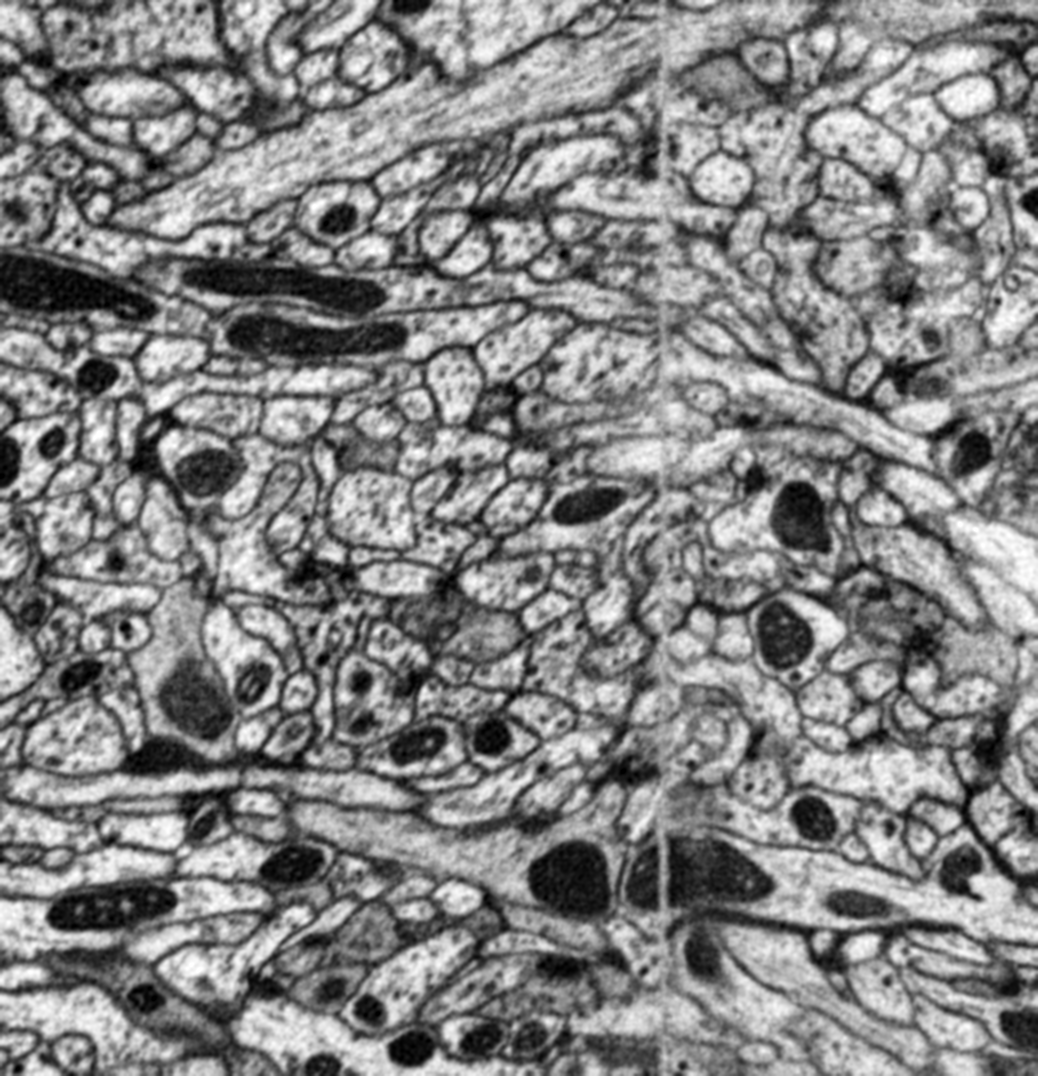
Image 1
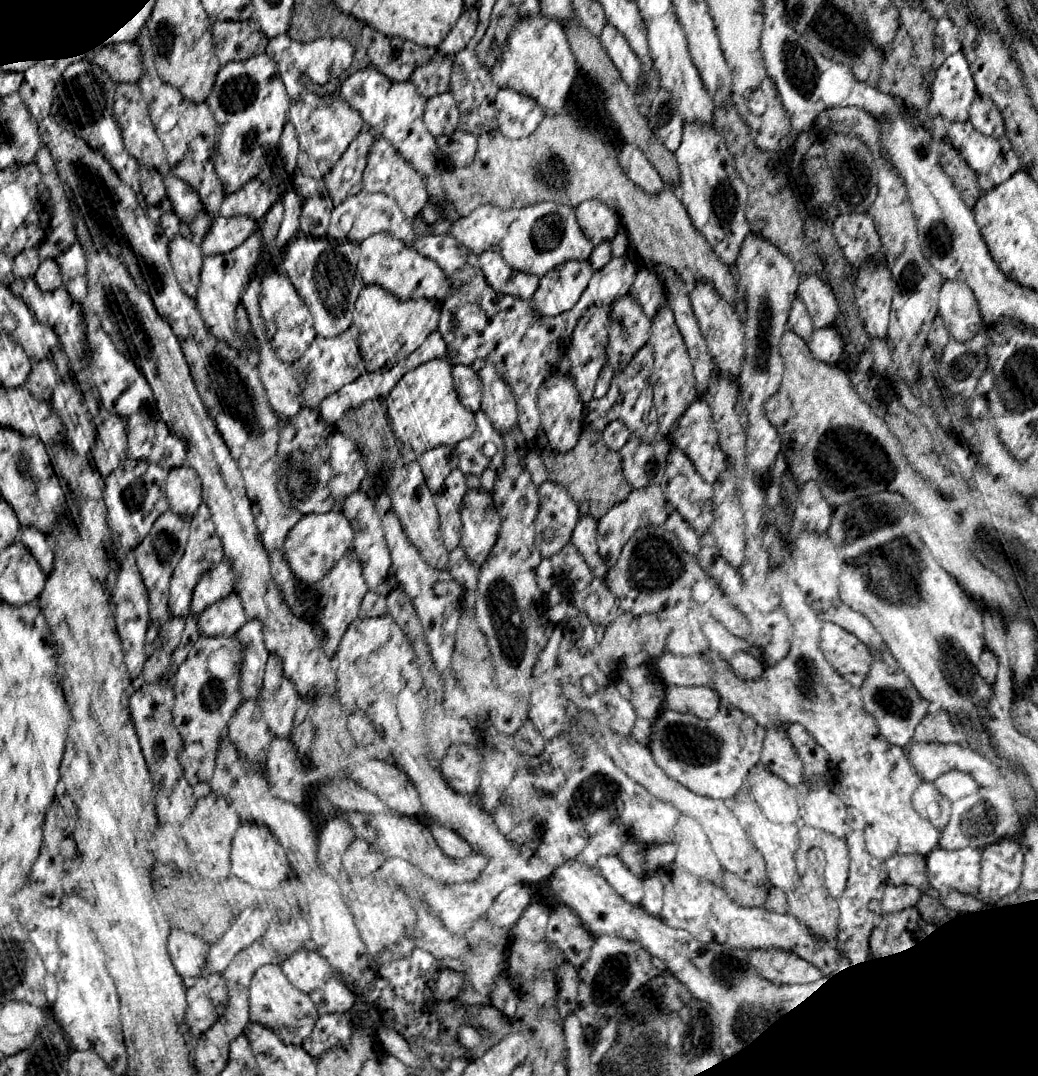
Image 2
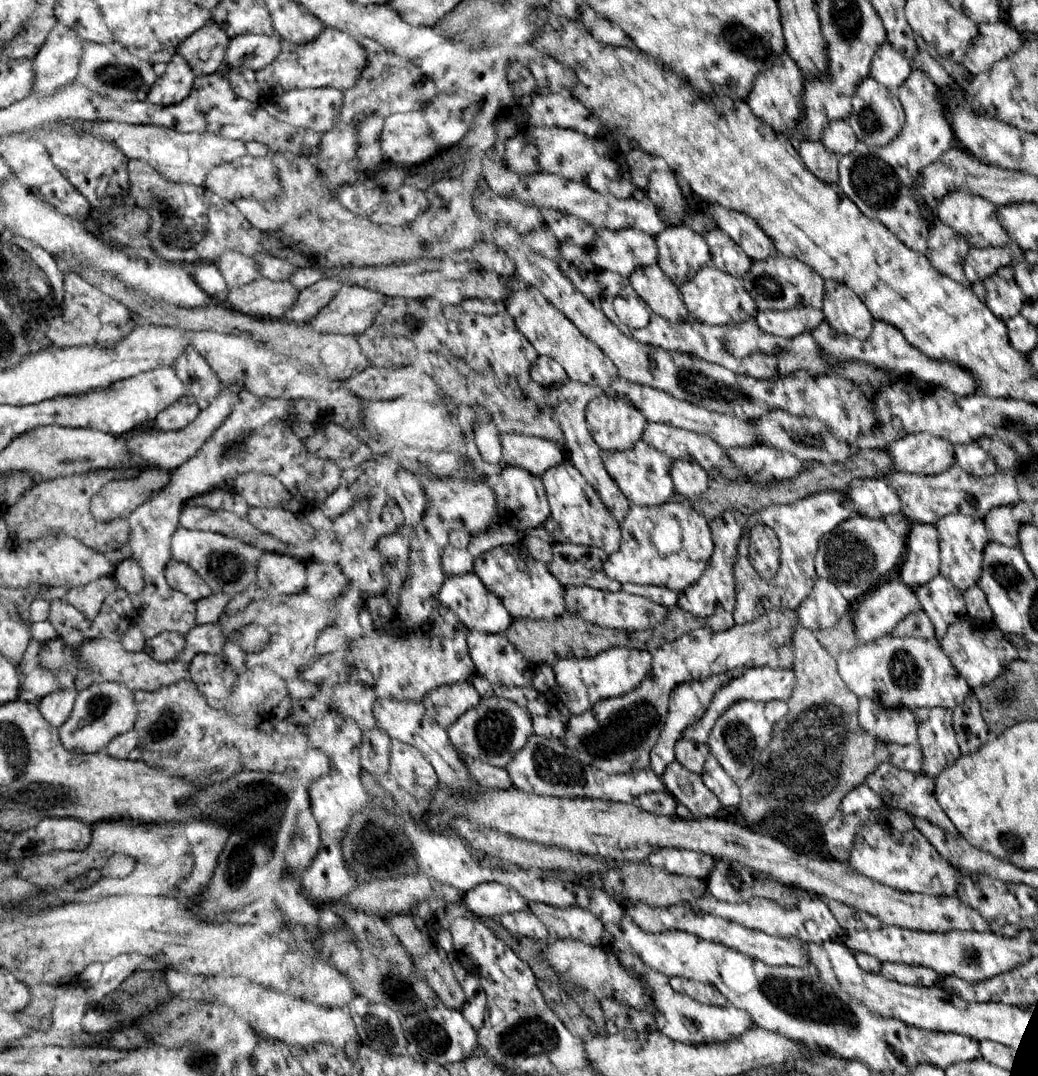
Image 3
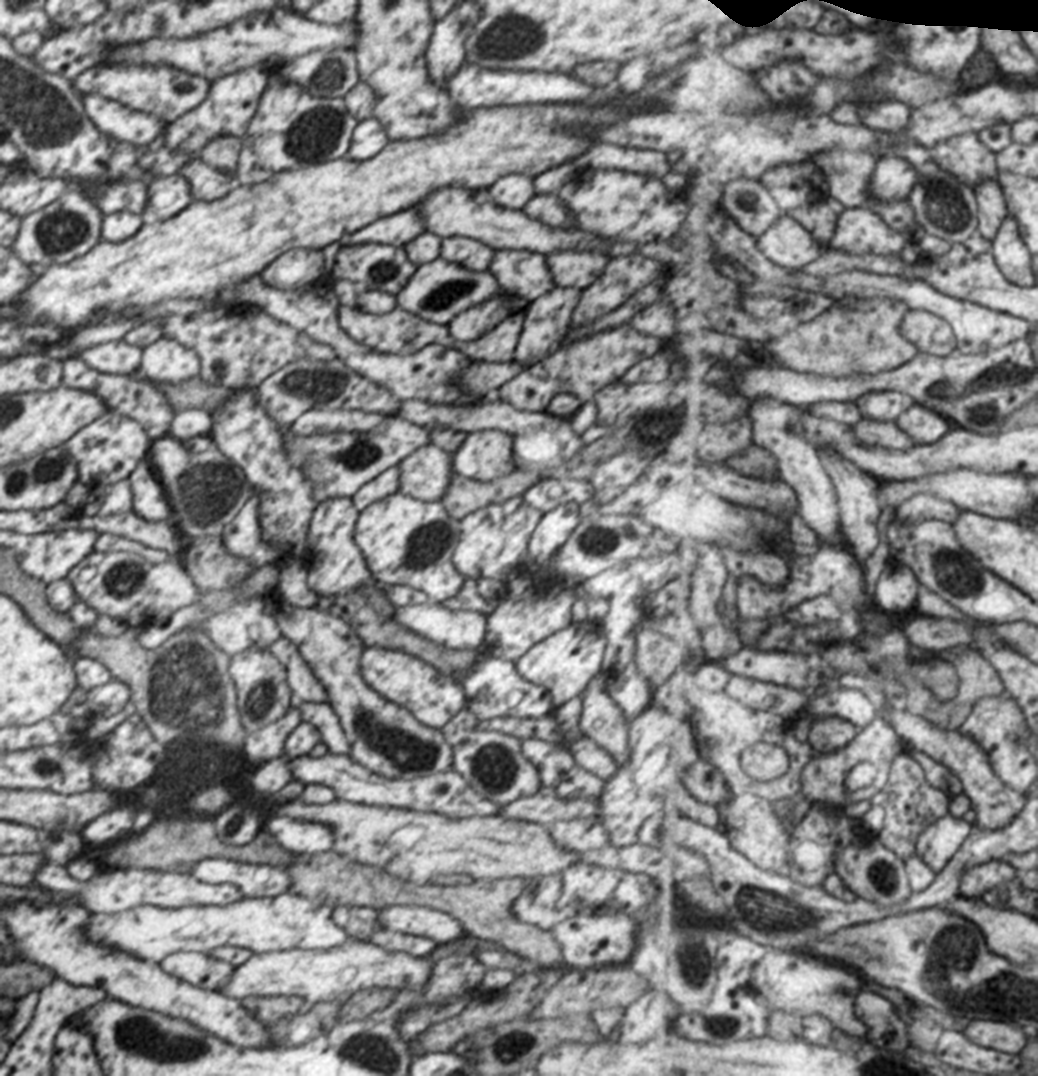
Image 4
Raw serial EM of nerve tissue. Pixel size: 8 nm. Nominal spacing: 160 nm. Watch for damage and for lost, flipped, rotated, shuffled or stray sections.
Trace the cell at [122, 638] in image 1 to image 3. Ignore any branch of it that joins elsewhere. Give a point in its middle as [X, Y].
[887, 725]

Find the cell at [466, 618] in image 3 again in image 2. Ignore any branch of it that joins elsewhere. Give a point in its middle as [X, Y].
[584, 536]

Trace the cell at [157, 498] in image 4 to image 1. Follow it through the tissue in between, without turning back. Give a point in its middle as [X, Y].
[130, 414]

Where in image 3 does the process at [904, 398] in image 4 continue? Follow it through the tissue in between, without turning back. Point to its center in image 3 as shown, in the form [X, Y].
[236, 270]

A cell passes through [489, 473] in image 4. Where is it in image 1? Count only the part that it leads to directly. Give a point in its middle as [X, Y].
[452, 377]

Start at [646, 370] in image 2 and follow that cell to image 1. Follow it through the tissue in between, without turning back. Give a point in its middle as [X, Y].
[432, 698]

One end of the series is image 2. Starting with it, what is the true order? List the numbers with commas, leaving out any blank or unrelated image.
2, 1, 3, 4

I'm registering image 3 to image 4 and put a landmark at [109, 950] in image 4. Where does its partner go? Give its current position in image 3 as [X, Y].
[809, 1023]

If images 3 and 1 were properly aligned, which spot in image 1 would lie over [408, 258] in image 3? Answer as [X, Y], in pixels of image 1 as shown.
[701, 298]

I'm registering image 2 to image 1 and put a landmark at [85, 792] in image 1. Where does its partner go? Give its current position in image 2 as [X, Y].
[578, 37]

